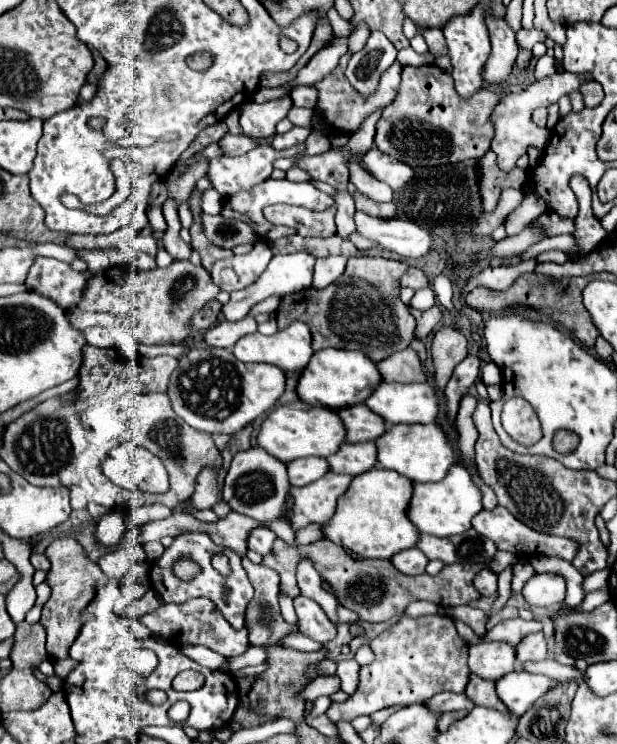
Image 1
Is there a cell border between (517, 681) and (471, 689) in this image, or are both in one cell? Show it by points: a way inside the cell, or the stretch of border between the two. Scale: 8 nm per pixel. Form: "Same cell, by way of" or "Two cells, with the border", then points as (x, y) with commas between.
Two cells, with the border (495, 683), (496, 694), (499, 696), (499, 699), (506, 705), (506, 708), (508, 708), (509, 713)

